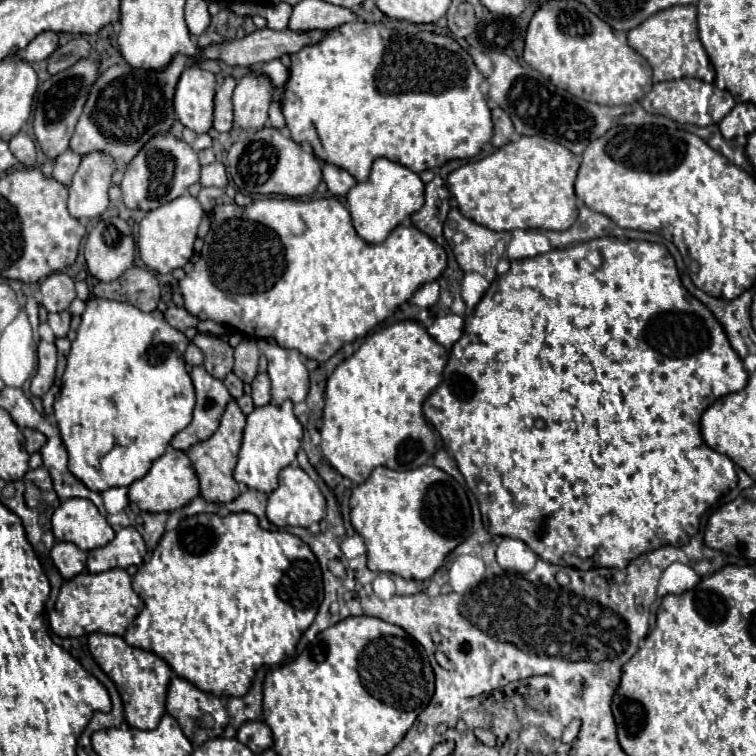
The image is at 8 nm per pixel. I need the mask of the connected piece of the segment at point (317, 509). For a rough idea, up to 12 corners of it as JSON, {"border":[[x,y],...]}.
{"border":[[296,465],[268,497],[276,527],[310,527],[326,515],[318,485]]}

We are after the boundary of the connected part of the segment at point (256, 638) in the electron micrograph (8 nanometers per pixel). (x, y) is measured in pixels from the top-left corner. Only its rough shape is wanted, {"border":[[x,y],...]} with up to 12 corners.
{"border":[[252,513],[166,531],[124,639],[218,697],[294,657],[310,547]]}

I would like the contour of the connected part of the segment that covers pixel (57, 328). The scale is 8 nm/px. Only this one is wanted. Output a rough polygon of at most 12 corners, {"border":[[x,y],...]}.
{"border":[[68,311],[50,313],[48,325],[56,337],[66,337],[70,329]]}

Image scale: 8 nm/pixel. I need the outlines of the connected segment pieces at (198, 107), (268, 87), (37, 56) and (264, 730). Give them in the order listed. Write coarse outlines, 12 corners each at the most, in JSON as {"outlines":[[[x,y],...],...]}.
{"outlines":[[[182,73],[174,109],[184,127],[212,127],[214,73]],[[252,73],[234,89],[234,123],[262,129],[272,83]],[[54,31],[36,35],[26,47],[26,61],[36,63],[58,47]],[[248,721],[238,729],[238,741],[256,755],[274,745],[264,721]]]}

